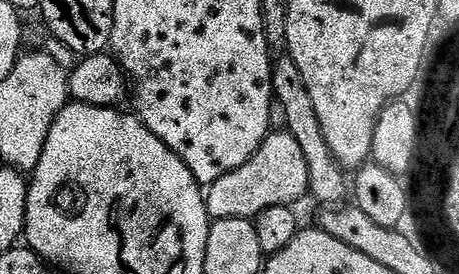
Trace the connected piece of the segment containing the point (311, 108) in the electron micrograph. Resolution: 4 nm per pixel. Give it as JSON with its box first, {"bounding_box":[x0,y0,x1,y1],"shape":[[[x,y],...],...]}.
{"bounding_box":[273,54,347,206],"shape":[[[281,54],[273,64],[273,98],[283,102],[286,112],[285,128],[299,142],[303,155],[307,157],[307,174],[309,175],[309,192],[321,206],[337,206],[347,196],[346,169],[337,163],[327,146],[327,138],[323,138],[323,130],[319,126],[319,114],[315,114],[315,105],[311,102],[311,93],[307,90],[307,82],[303,82],[303,74],[299,74],[299,66],[289,55]]]}

